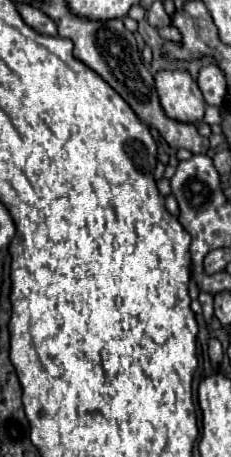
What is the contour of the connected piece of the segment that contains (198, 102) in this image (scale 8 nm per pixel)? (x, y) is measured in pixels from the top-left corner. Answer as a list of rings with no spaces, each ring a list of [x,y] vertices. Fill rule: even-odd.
[[[159,70],[155,76],[157,94],[163,112],[179,122],[191,122],[203,118],[205,100],[187,70]]]

